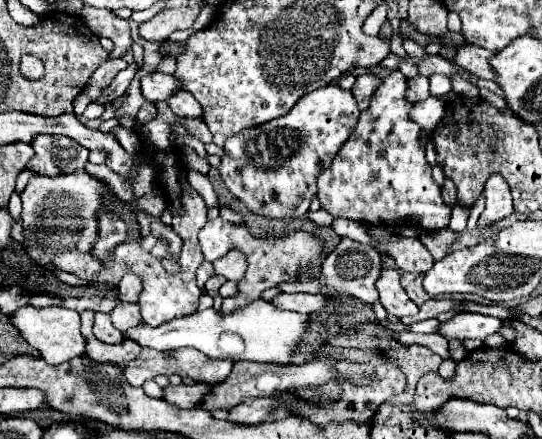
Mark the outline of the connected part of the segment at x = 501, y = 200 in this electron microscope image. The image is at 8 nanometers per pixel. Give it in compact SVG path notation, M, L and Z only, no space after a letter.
M492 174L486 182L486 202L488 202L488 212L480 214L478 227L481 233L492 222L498 222L506 216L512 214L512 196L510 196L510 186L500 174Z

